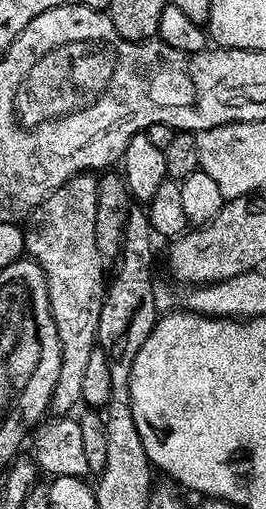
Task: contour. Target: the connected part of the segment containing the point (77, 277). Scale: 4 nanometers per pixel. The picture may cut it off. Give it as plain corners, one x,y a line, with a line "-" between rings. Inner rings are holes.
59,186
58,189
54,191
54,194
49,195
48,198
32,212
31,219
28,220
27,226
25,225
25,250
34,261
38,262
40,268
43,270
43,275
47,277
47,295
51,301
51,315
55,318
57,332
59,333
59,339
61,340
61,348
63,349
61,376
57,376
57,388
55,389
53,400
51,401
51,410
54,411
56,415
67,416
72,413
70,410
73,409
75,405
80,405
80,403
83,402
82,392
84,391
85,368
88,367
89,358
92,355
93,350
97,347
99,325
101,324
102,310
104,304
106,304
109,287
108,279
103,279
102,261
104,261
104,259
97,252
97,194
79,194
79,198
75,198
75,190
65,190
63,187

